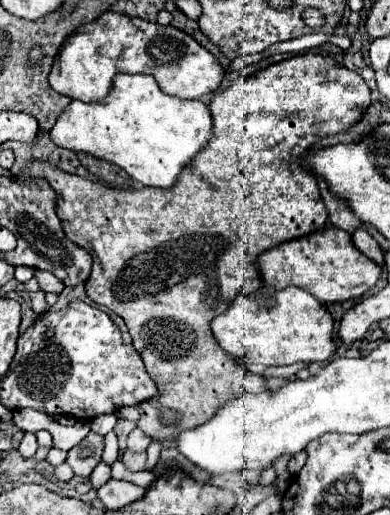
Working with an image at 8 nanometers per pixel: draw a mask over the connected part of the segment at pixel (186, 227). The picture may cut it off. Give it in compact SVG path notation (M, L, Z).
M308 52L308 54L298 54L298 56L292 56L288 60L276 62L272 66L264 68L264 70L258 70L252 76L238 78L230 88L226 88L222 92L216 92L216 96L210 102L210 112L212 112L212 120L214 120L214 140L210 140L210 146L204 148L204 152L200 152L200 156L196 156L196 160L188 168L184 168L184 174L180 174L180 180L176 182L176 192L188 192L188 188L200 188L200 196L168 196L168 190L152 192L152 188L140 188L140 190L112 188L112 186L106 186L106 184L100 184L100 182L80 178L76 174L62 172L62 170L46 164L46 162L32 162L30 166L26 166L20 172L22 178L46 178L50 182L50 186L56 190L58 216L62 220L66 236L74 244L86 248L94 258L90 278L86 280L88 296L96 304L106 306L106 308L110 308L112 312L116 312L118 316L124 318L124 322L128 326L128 332L134 340L134 348L140 352L140 356L146 364L146 372L152 376L152 380L158 386L158 396L152 398L152 400L146 400L144 404L138 406L140 412L142 412L142 418L138 420L138 428L144 434L148 434L154 440L174 440L184 428L196 428L196 426L204 424L206 420L210 420L214 416L216 408L220 404L228 402L230 398L236 398L244 392L264 392L266 390L266 380L262 376L252 374L234 356L228 356L218 346L218 342L216 342L216 338L210 330L210 322L212 322L214 316L222 314L240 296L240 292L244 290L244 284L246 284L246 294L252 294L262 286L260 272L256 270L256 260L262 252L266 252L266 250L270 250L270 248L274 248L282 242L288 242L288 240L324 230L328 226L328 218L330 218L328 210L326 210L324 202L320 200L320 190L318 184L316 184L316 178L312 176L310 170L304 168L304 156L320 138L334 136L334 134L340 134L340 132L348 132L356 122L360 122L364 118L368 108L370 108L370 88L366 86L364 78L358 72L348 70L346 66L342 66L340 62L336 62L328 54Z

